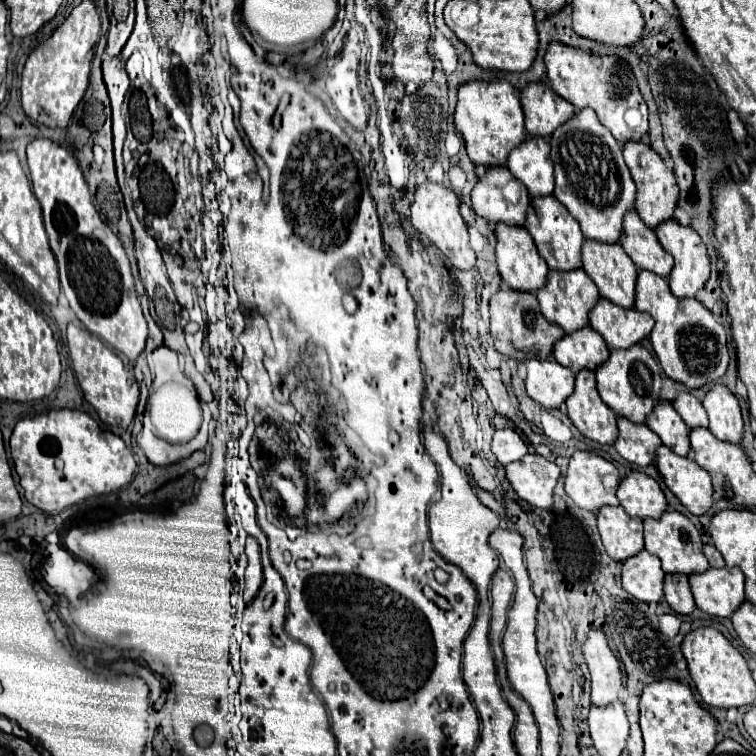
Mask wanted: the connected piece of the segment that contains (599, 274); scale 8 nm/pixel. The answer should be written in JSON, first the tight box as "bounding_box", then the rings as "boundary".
{"bounding_box":[583,243,637,309],"boundary":[[[583,243],[583,271],[593,279],[603,299],[633,309],[637,269],[619,245],[595,245]]]}

